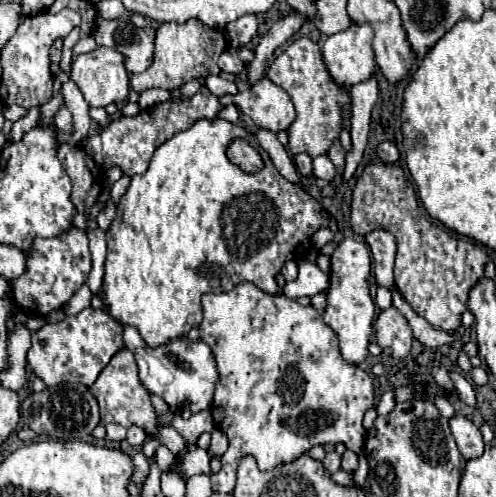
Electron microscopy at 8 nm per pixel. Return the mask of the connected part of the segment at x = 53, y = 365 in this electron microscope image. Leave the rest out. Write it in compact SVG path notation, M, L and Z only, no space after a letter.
M86 308L74 316L66 316L56 324L46 324L40 332L32 334L32 348L28 350L28 364L46 386L60 382L80 382L92 386L104 366L116 352L124 348L120 324L104 310Z

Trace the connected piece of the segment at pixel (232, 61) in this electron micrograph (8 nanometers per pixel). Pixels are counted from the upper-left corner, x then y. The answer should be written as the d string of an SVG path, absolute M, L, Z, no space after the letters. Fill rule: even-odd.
M232 46L222 52L218 66L220 66L222 72L232 72L232 74L240 74L244 70L244 64L238 58L238 50L232 48Z

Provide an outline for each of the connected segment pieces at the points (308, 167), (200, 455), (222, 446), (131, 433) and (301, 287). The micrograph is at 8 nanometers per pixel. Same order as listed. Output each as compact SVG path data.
M306 152L296 154L296 156L294 156L294 164L296 164L296 168L298 168L298 172L300 172L302 176L310 176L310 174L312 174L312 158L310 158Z
M202 448L190 450L186 454L186 460L180 466L180 474L184 478L190 478L192 474L202 474L202 472L210 474L210 458L208 458L206 450L202 450Z
M218 428L212 432L212 442L210 442L210 448L208 448L208 454L210 456L216 456L220 458L224 452L228 450L228 438L224 432L218 432Z
M130 426L128 428L128 438L126 438L132 446L136 446L136 448L140 448L142 444L144 444L144 440L146 440L146 434L144 434L144 430L142 428L138 428L138 426Z
M300 260L298 278L284 286L284 295L288 298L300 298L300 296L312 298L320 292L326 292L326 288L328 288L328 274L324 274L316 264L308 260Z

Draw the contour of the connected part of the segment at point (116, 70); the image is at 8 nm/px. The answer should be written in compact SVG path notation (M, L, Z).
M96 48L88 54L80 54L78 58L74 58L70 78L80 88L80 92L84 94L84 100L92 108L104 108L112 102L122 104L128 96L128 90L130 90L128 72L124 68L124 56L112 48Z

